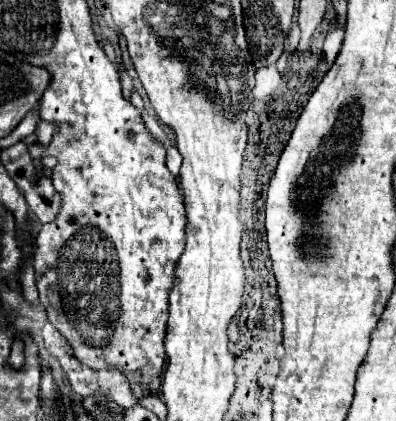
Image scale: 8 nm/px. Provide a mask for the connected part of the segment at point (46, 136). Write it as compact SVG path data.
M40 120L38 128L36 128L36 136L38 136L38 142L40 144L48 144L50 138L52 138L52 132L57 128L56 124Z

